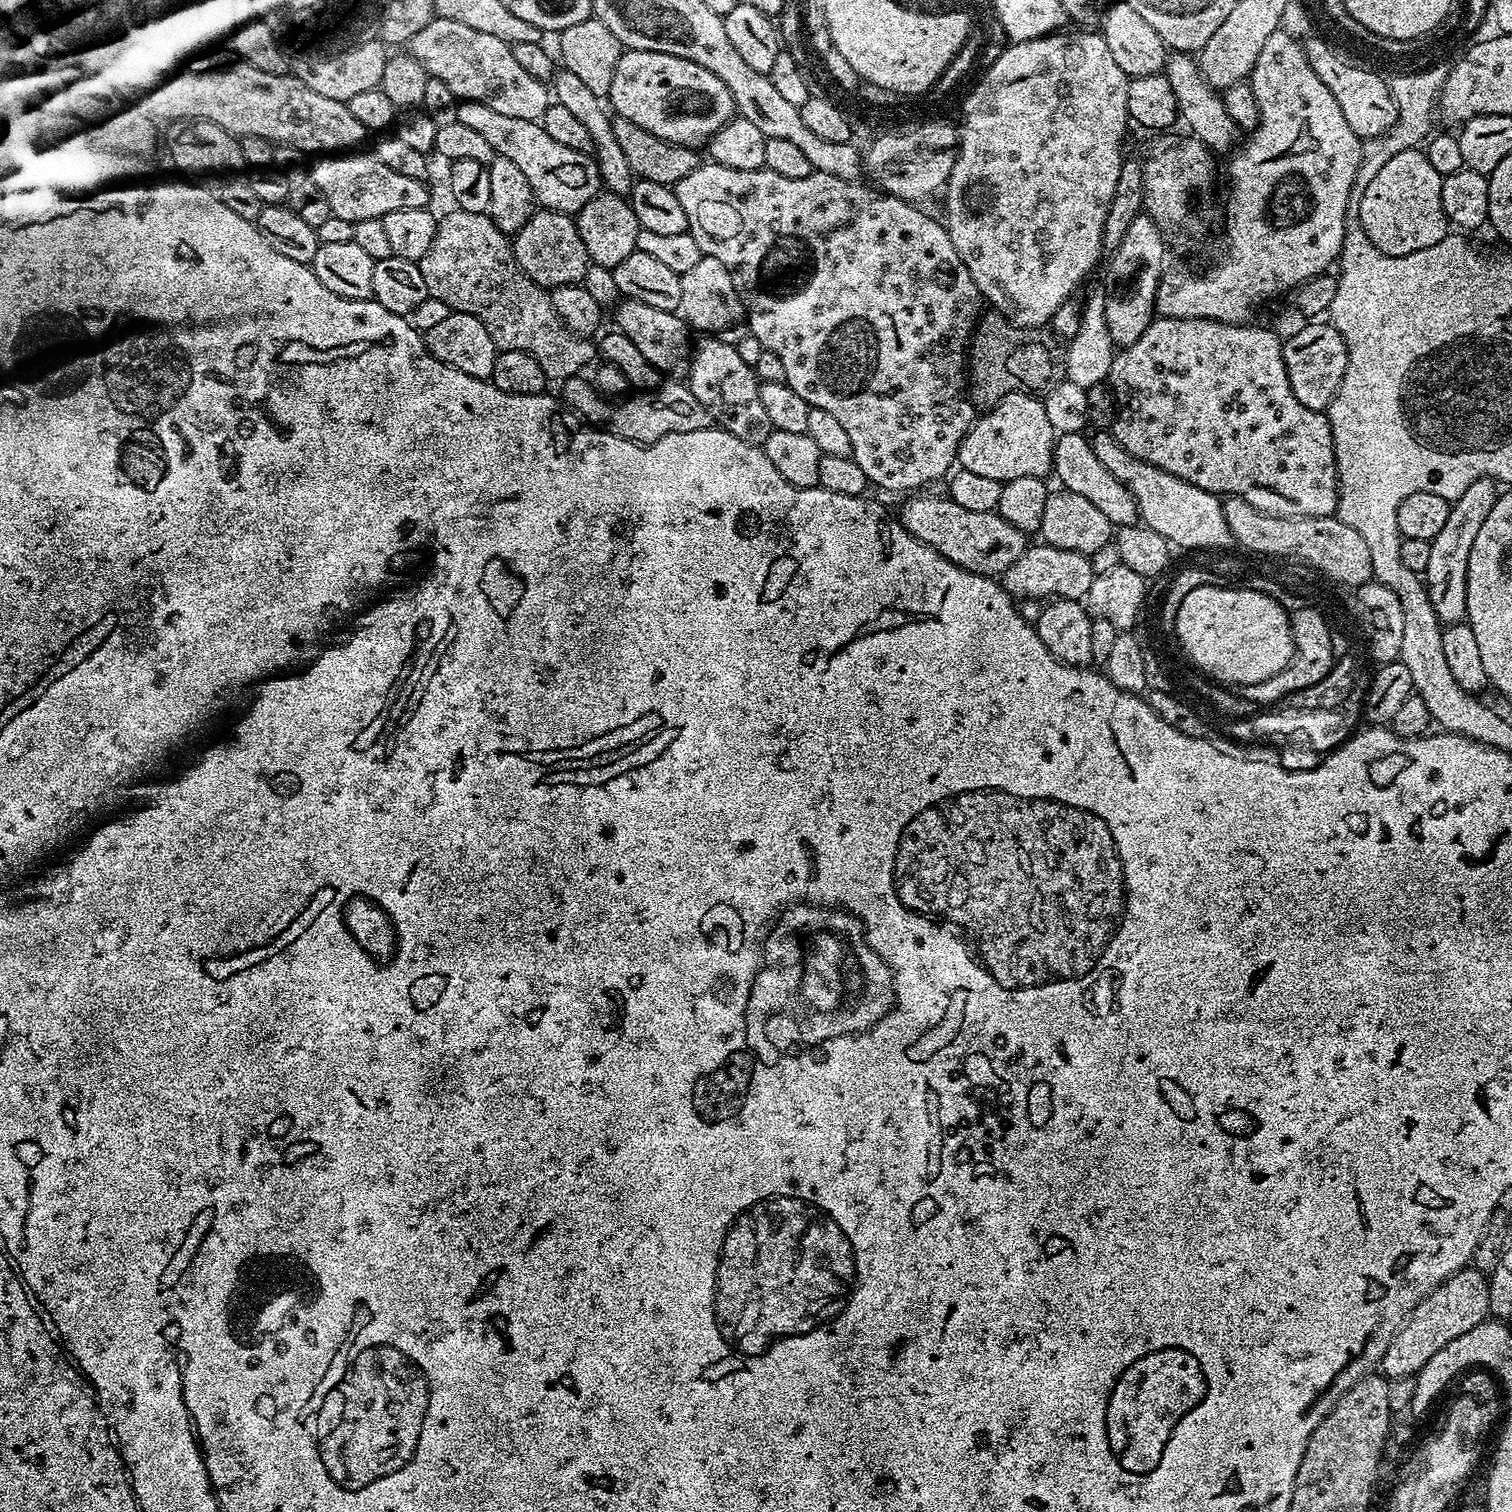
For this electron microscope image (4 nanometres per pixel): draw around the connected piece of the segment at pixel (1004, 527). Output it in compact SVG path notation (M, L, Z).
M912 494L908 501L900 508L898 519L900 525L914 538L918 538L926 546L938 550L942 558L954 562L971 572L977 572L983 576L999 577L1005 569L1023 554L1026 547L1026 534L1018 530L1018 526L1010 526L997 511L983 512L982 510L966 510L963 506L958 506L958 502L940 496L918 496L922 494Z

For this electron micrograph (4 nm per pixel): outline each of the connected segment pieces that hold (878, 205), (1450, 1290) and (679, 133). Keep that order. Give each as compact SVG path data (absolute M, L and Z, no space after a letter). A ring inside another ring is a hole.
M704 162L674 187L678 202L682 202L682 210L686 210L687 231L694 242L698 242L705 256L718 258L718 262L730 270L730 278L734 278L734 286L744 304L747 331L758 338L758 342L762 342L765 352L778 354L784 380L794 390L794 394L806 401L809 408L826 410L826 414L831 414L841 424L842 430L846 430L850 438L852 459L862 466L862 474L866 474L875 487L877 484L880 488L898 492L906 488L918 490L930 480L939 481L948 467L957 463L956 451L974 419L973 401L966 395L966 349L976 321L982 315L982 297L978 286L974 286L974 278L970 278L970 270L966 270L962 258L958 258L958 250L954 250L954 242L950 242L947 228L937 217L935 220L927 216L920 209L923 207L915 203L889 196L867 183L860 183L815 170L806 178L782 178L782 174L774 174L765 167L758 170L730 170L730 166Z
M1469 1266L1458 1270L1446 1282L1442 1282L1427 1296L1404 1321L1399 1330L1394 1334L1390 1346L1386 1346L1386 1354L1380 1360L1379 1371L1388 1380L1397 1380L1403 1376L1415 1377L1446 1346L1446 1342L1454 1342L1466 1330L1474 1330L1486 1319L1490 1313L1490 1290L1488 1277L1476 1267Z
M624 50L607 99L613 113L650 130L654 138L699 149L737 115L736 103L722 78L674 54Z

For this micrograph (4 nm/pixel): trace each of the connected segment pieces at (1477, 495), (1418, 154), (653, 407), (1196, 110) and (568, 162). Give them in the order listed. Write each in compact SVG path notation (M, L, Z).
M1487 478L1470 482L1470 486L1466 486L1466 492L1451 501L1442 530L1438 530L1438 534L1430 541L1430 562L1422 573L1422 579L1428 585L1430 606L1434 606L1434 614L1441 625L1458 624L1465 619L1468 610L1466 578L1470 550L1474 546L1474 538L1478 538L1478 530L1482 530L1482 522L1486 522L1486 514L1490 514L1494 506L1497 495L1497 485Z
M1415 148L1394 154L1378 174L1368 177L1361 191L1364 193L1360 196L1358 222L1384 256L1414 254L1414 250L1426 250L1426 246L1434 246L1449 236L1450 225L1440 197L1443 181L1423 151Z
M583 375L571 376L559 385L558 396L563 407L573 417L581 416L585 425L600 428L618 438L626 438L635 444L653 444L670 434L686 434L690 430L713 427L712 416L706 406L694 398L687 383L662 382L651 390L633 391L633 396L628 396L625 400L607 400L600 396L599 390L590 381L584 379Z
M1169 51L1164 57L1162 75L1170 82L1170 90L1174 90L1176 111L1182 124L1184 120L1185 126L1189 128L1187 131L1213 153L1231 153L1241 139L1242 130L1234 122L1234 118L1230 118L1230 114L1226 114L1226 106L1221 93L1217 89L1209 87L1206 80L1202 78L1197 57L1186 52Z
M466 100L459 105L457 123L486 138L486 142L494 146L497 156L510 158L510 162L526 174L537 201L549 212L575 214L602 191L595 159L589 153L570 150L570 146L554 142L554 138L546 134L543 123L526 118L509 118L476 100Z

